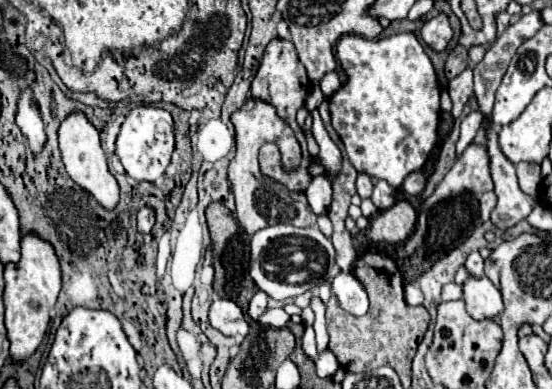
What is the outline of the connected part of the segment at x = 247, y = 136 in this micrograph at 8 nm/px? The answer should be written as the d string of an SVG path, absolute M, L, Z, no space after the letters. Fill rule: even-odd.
M247 100L245 106L241 106L237 112L233 112L231 122L235 126L235 142L237 152L235 158L229 164L229 182L231 192L235 196L235 216L239 220L239 226L253 236L257 230L271 226L271 224L295 224L295 226L313 226L317 216L311 212L307 198L303 192L289 192L279 182L273 182L271 178L263 178L259 174L257 164L257 152L265 142L275 142L282 156L282 166L287 172L295 170L301 160L302 151L293 130L281 120L275 118L275 110L259 100Z

